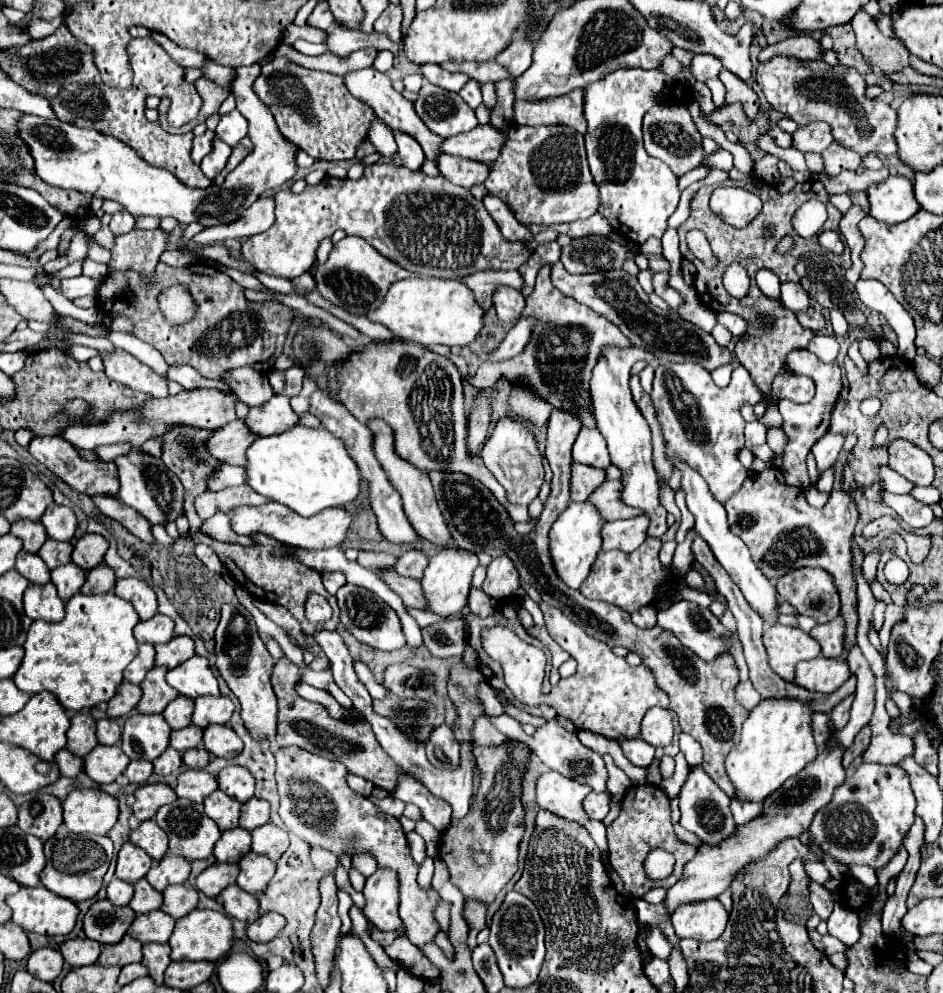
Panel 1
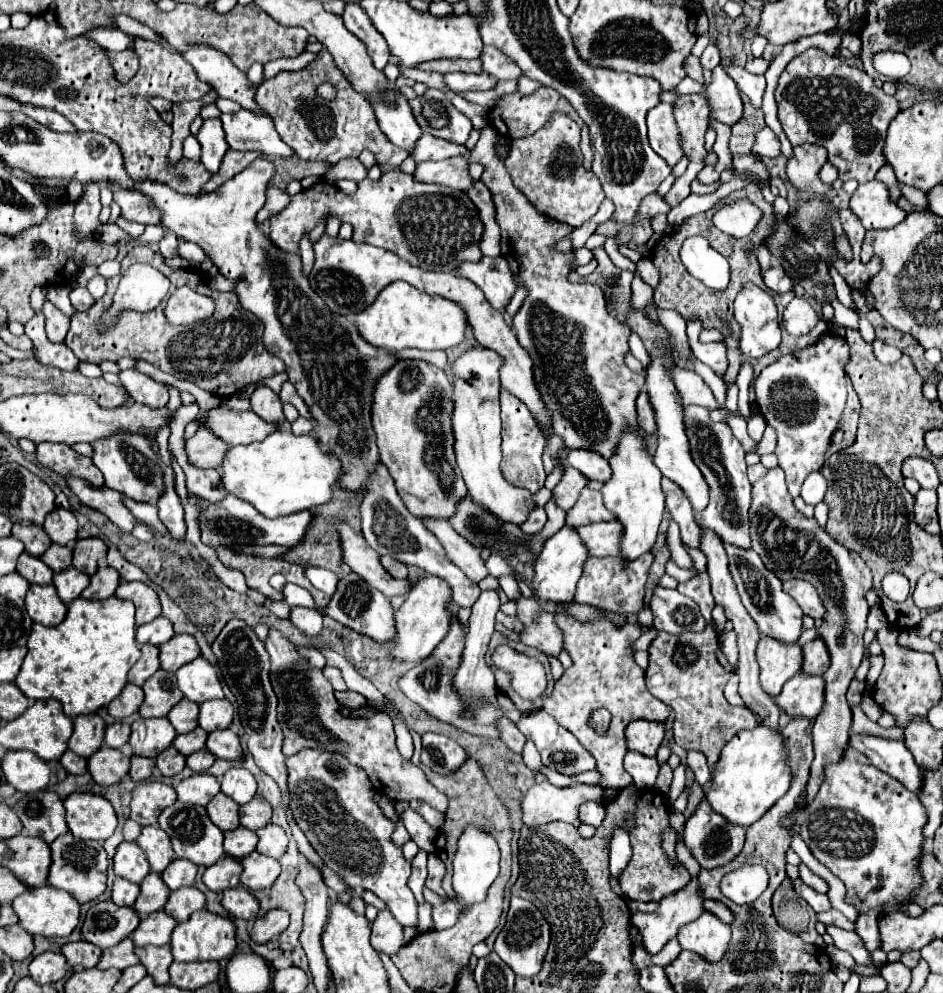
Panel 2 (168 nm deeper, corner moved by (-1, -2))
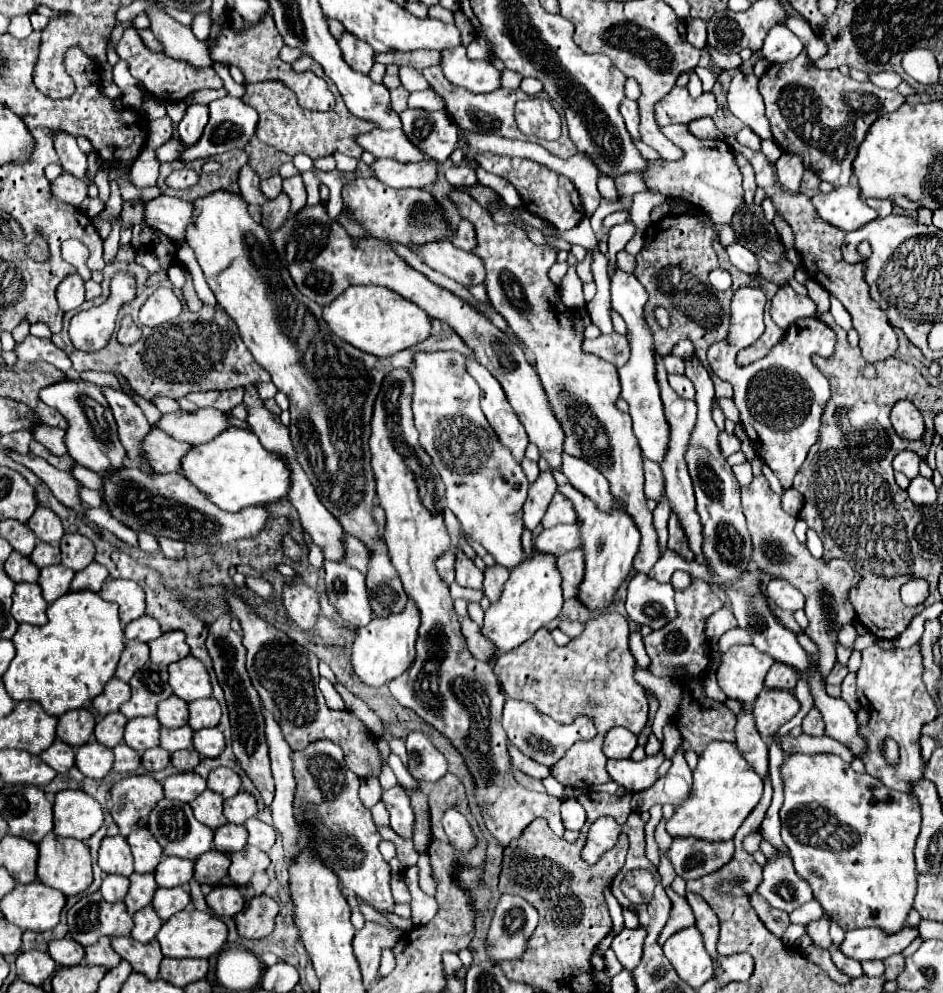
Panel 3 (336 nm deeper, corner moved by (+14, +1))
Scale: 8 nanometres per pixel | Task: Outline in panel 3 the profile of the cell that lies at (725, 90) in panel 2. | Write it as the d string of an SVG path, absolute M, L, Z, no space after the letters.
M673 88L657 106L657 124L689 124L691 120L713 116L717 112L717 98L713 92L703 92L699 98L691 98L687 88Z

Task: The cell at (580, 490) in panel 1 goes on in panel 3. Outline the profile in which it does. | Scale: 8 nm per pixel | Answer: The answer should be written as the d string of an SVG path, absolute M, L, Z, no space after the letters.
M551 470L541 472L539 478L529 486L529 496L527 496L527 502L523 506L525 528L535 530L535 526L545 516L545 510L547 510L555 492L557 492L557 482L553 478L553 472Z

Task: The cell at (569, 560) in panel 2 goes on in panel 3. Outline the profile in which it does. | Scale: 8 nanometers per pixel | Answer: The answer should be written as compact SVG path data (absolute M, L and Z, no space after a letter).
M535 552L531 558L525 558L521 566L515 566L511 570L509 580L505 582L505 590L497 602L493 602L485 610L485 624L481 632L493 640L493 644L499 650L513 650L521 642L529 640L535 630L543 628L547 622L551 622L561 606L563 606L563 594L561 594L561 572L557 570L557 558L553 554L541 554Z

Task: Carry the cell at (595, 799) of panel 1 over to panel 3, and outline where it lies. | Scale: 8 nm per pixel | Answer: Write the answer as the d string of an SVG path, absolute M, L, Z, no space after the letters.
M567 798L561 804L561 820L567 830L581 830L585 824L585 808L577 802L577 798Z

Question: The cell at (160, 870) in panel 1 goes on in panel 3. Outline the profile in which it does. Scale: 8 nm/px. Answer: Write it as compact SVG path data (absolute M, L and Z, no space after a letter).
M165 856L157 870L155 870L155 880L159 886L173 888L189 882L193 878L193 862L177 856Z

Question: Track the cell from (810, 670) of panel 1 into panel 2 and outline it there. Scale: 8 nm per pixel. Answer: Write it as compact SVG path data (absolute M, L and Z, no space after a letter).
M798 673L788 683L784 683L780 695L776 697L776 705L792 719L804 717L812 721L824 703L824 679L808 677L806 673Z

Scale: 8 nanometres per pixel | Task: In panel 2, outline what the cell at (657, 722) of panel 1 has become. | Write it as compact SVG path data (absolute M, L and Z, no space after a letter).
M644 719L630 721L624 735L628 751L636 751L646 757L656 757L656 749L664 739L664 723L652 723Z

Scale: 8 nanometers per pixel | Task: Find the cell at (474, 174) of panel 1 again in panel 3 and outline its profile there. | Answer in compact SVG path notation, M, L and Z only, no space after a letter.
M425 158L417 164L403 164L393 160L375 160L371 164L375 178L391 188L429 188L437 182L439 164Z

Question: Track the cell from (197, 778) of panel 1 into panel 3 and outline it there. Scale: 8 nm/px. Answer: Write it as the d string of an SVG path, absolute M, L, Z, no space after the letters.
M179 772L169 776L163 782L165 798L169 800L181 800L181 802L193 802L205 788L205 780L195 772Z

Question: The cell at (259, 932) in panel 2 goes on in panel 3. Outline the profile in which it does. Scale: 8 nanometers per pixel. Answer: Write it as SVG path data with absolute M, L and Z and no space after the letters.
M261 894L261 896L253 896L245 908L241 910L241 914L235 916L235 924L237 924L237 932L241 938L265 938L273 932L275 926L275 916L279 912L279 906L273 898Z

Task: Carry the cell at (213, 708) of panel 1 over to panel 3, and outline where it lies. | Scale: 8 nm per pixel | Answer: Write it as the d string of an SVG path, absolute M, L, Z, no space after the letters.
M215 698L193 700L189 704L189 726L193 730L217 726L219 718L221 718L221 706L219 706L219 702Z

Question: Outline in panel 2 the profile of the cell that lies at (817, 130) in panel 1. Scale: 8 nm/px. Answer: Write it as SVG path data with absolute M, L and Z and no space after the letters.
M798 145L794 147L792 159L788 159L786 175L800 193L824 195L830 189L830 185L824 185L818 179L818 171L824 163L826 153L824 149L820 149L820 145Z

